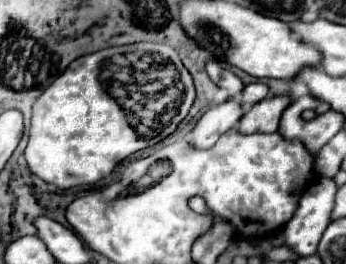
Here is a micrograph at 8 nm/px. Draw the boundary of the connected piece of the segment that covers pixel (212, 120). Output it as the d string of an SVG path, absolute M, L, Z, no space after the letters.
M230 98L218 106L210 108L198 120L196 128L190 134L190 142L198 148L210 148L216 144L220 134L234 128L242 116L244 116L244 106L236 98Z

